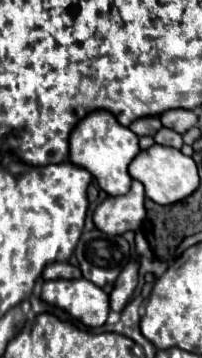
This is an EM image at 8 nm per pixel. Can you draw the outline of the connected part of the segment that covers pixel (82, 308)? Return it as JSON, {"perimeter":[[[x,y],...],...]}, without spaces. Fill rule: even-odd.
{"perimeter":[[[87,279],[45,281],[41,299],[65,309],[87,327],[103,327],[109,315],[109,295]]]}

